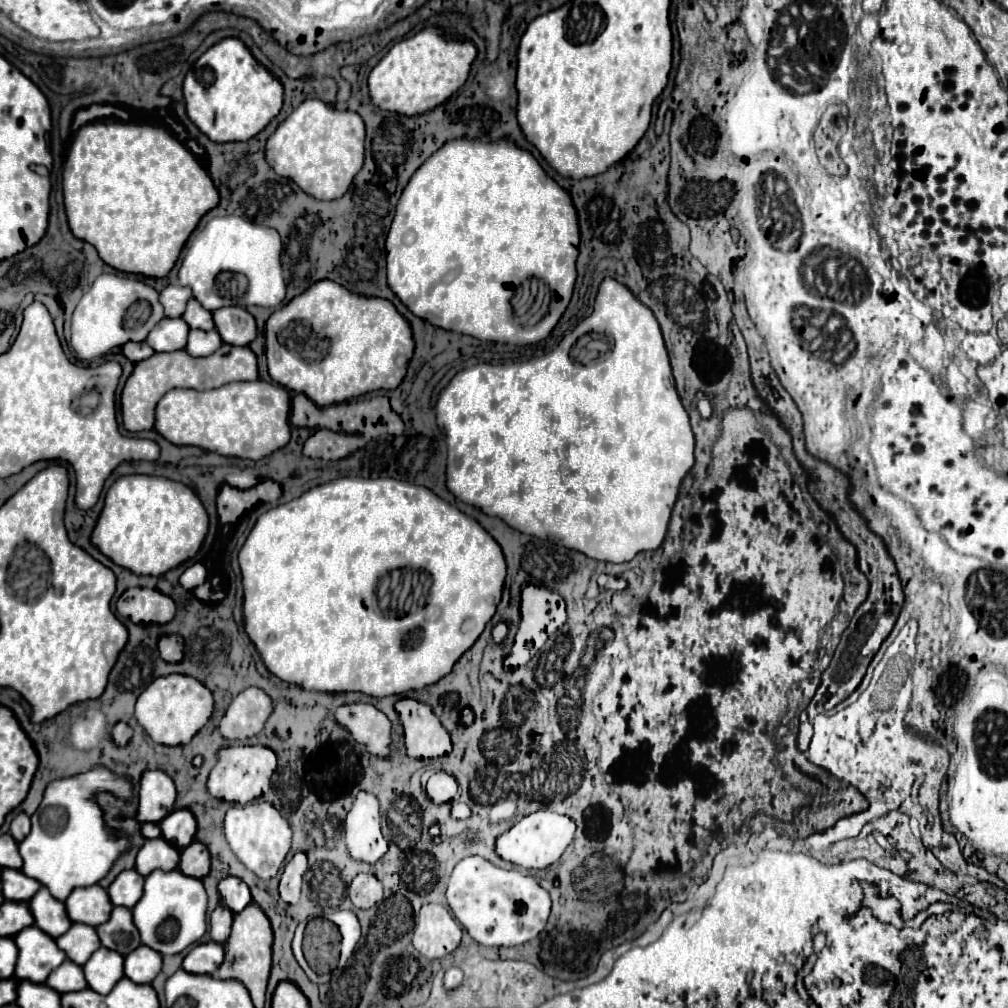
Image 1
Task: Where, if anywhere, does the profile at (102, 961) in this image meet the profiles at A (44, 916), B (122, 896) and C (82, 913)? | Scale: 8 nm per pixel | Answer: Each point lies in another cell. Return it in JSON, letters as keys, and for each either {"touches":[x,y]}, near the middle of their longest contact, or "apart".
{"A":"apart","B":"apart","C":"apart"}

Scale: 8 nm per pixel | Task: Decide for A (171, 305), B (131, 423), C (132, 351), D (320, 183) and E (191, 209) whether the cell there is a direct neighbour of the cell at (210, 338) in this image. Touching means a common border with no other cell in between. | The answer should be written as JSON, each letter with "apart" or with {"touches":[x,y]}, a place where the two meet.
{"A":"apart","B":{"touches":[202,356]},"C":"apart","D":"apart","E":"apart"}

